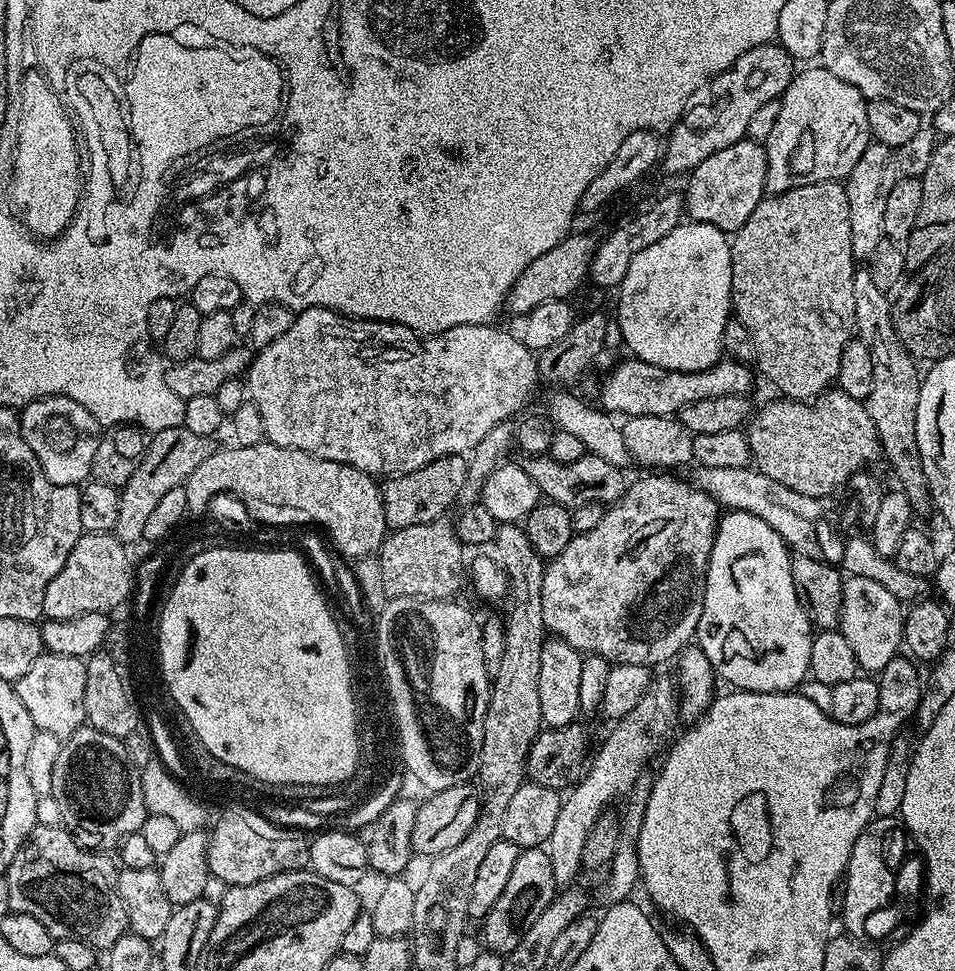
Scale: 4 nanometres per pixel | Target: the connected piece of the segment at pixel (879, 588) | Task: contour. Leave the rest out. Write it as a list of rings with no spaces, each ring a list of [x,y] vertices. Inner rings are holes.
[[[849,575],[845,579],[838,630],[853,647],[861,673],[883,673],[888,663],[897,659],[896,651],[901,651],[904,643],[905,615],[905,605],[879,581],[862,575]]]

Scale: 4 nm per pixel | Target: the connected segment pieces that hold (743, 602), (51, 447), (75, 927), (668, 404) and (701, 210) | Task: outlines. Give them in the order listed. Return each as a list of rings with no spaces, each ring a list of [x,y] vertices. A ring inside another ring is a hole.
[[[725,511],[716,525],[714,546],[704,575],[702,618],[696,627],[695,643],[710,658],[710,666],[721,681],[745,692],[790,692],[809,675],[810,646],[814,626],[798,602],[792,577],[792,558],[784,539],[762,518],[749,512]]]
[[[43,396],[19,409],[20,433],[26,438],[26,446],[34,450],[34,458],[38,458],[38,466],[42,466],[42,474],[50,478],[58,486],[80,486],[92,475],[94,450],[98,450],[98,442],[102,435],[102,426],[90,414],[83,404],[74,402],[65,396]]]
[[[37,826],[32,829],[28,839],[14,854],[6,873],[10,882],[10,906],[13,912],[31,914],[50,930],[56,940],[78,938],[97,950],[106,950],[118,942],[123,932],[129,931],[126,918],[126,906],[122,906],[122,898],[116,889],[117,865],[107,860],[107,855],[96,850],[81,848],[76,837],[61,826]]]
[[[722,358],[706,370],[679,372],[654,366],[645,360],[627,359],[605,378],[604,385],[600,388],[599,407],[609,414],[619,414],[624,418],[676,416],[686,406],[690,406],[690,402],[702,402],[705,398],[722,398],[722,394],[742,396],[751,393],[753,369],[739,360]]]
[[[742,139],[734,142],[734,146],[726,146],[726,150],[718,150],[718,154],[710,154],[706,162],[702,162],[692,172],[687,173],[688,189],[683,189],[684,211],[689,221],[698,224],[712,224],[726,234],[734,234],[754,214],[754,206],[766,195],[766,154],[763,143]]]

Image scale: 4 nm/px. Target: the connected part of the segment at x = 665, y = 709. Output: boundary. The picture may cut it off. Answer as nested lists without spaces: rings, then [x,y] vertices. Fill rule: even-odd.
[[[657,679],[630,714],[611,725],[612,733],[601,742],[597,752],[595,749],[586,771],[567,793],[569,796],[563,797],[558,810],[558,822],[554,822],[554,834],[550,834],[548,839],[546,851],[550,866],[554,866],[557,885],[571,885],[575,881],[572,879],[578,874],[581,875],[582,846],[586,846],[586,834],[590,834],[590,826],[594,826],[594,822],[603,812],[609,811],[611,804],[608,803],[611,800],[616,800],[619,796],[620,799],[627,797],[638,778],[645,775],[644,767],[651,762],[652,755],[660,747],[665,747],[664,739],[673,735],[672,727],[675,726],[676,720],[678,721],[677,685]]]

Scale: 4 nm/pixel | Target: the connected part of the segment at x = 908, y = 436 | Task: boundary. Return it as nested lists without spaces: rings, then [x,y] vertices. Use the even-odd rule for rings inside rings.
[[[866,266],[857,267],[854,274],[854,318],[855,335],[870,348],[870,358],[874,362],[874,387],[870,390],[866,407],[882,445],[883,459],[888,459],[893,474],[900,479],[899,491],[906,494],[913,513],[931,513],[934,505],[926,474],[922,470],[922,454],[918,454],[916,433],[916,411],[922,372],[921,369],[916,369],[919,368],[917,361],[913,360],[898,338],[894,304],[889,293],[878,290]]]

